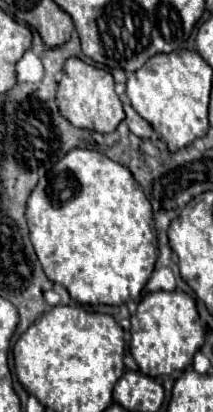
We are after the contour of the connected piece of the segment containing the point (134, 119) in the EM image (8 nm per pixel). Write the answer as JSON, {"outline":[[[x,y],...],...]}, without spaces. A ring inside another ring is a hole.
{"outline":[[[124,103],[124,111],[126,111],[126,125],[130,127],[130,131],[134,133],[134,135],[138,135],[138,137],[142,137],[142,139],[148,139],[154,131],[152,131],[152,127],[150,127],[150,123],[148,121],[144,121],[134,109],[132,109],[132,105],[130,103]]]}

